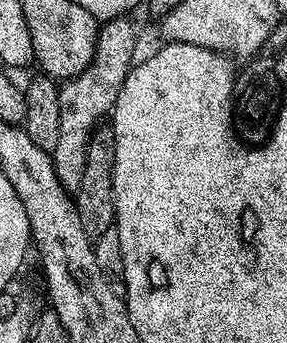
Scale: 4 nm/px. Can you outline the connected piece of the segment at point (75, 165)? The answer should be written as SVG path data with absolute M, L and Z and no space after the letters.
M123 16L103 21L98 28L94 62L88 64L88 68L84 68L84 72L80 72L75 78L65 79L58 91L60 136L56 139L52 157L56 176L67 192L76 192L80 188L80 180L84 180L90 136L105 119L102 117L114 110L120 88L124 88L124 80L129 76L130 67L135 61L134 45L138 38L134 35L134 26L129 20L129 17Z

